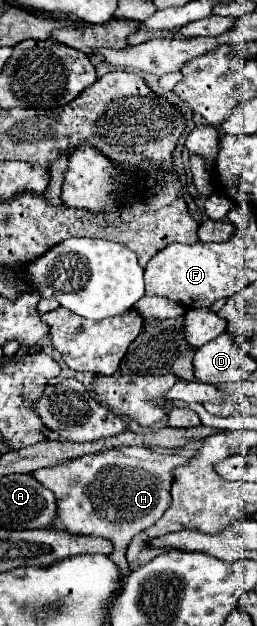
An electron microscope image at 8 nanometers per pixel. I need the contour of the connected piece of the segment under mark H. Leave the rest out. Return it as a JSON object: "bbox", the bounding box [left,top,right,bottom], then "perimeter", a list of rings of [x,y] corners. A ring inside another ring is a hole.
{"bbox":[31,446,185,582],"perimeter":[[[119,446],[65,460],[51,468],[39,468],[31,476],[55,494],[57,516],[51,528],[57,532],[101,536],[109,540],[113,546],[109,558],[119,568],[119,582],[125,582],[131,572],[125,550],[135,534],[153,526],[169,508],[171,470],[185,462],[185,456],[157,454],[147,446]]]}

